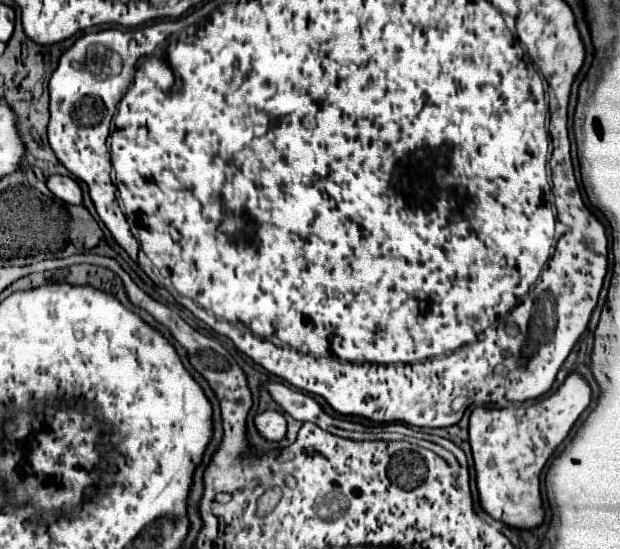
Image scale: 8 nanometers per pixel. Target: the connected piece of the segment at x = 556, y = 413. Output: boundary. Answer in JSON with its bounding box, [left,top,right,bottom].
[470,373,590,529]

